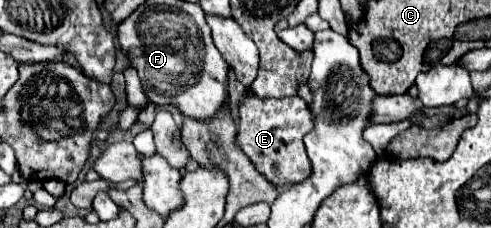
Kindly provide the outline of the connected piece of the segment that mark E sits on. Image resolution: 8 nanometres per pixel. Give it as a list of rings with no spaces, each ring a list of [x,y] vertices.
[[[246,92],[240,98],[238,106],[238,132],[236,146],[250,158],[254,168],[274,186],[284,188],[296,182],[302,182],[310,176],[310,162],[304,150],[304,134],[312,128],[312,116],[308,104],[300,96],[290,98],[258,98],[248,96]]]

